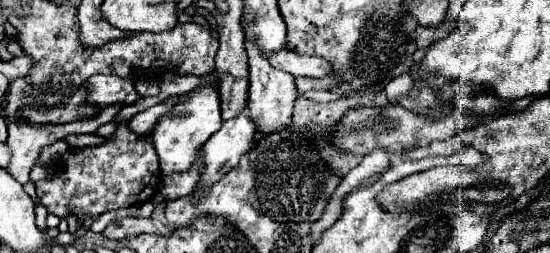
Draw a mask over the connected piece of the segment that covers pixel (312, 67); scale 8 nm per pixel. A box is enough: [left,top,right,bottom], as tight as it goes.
[269,51,333,77]

